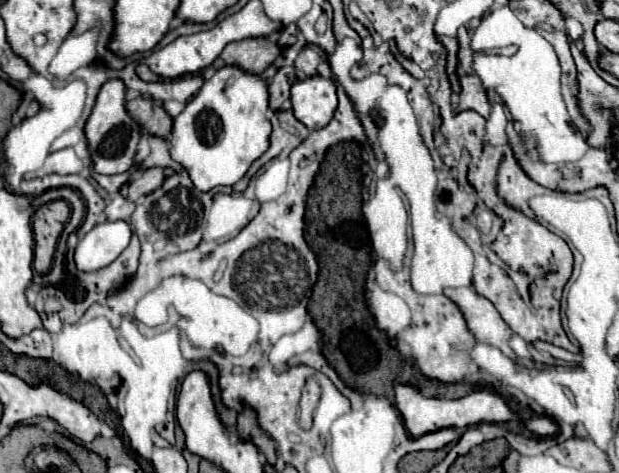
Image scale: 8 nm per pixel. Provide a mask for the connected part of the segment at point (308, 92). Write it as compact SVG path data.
M316 74L312 78L294 82L294 86L292 86L292 108L294 108L294 116L306 128L310 128L310 130L324 128L334 118L336 106L338 106L338 100L336 100L336 84L330 78L322 78L320 74Z

